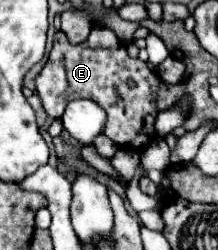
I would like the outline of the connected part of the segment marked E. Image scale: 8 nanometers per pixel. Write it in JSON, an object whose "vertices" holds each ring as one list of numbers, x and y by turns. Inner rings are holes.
{"vertices":[[94,27,90,37,80,45,68,43,68,37,58,31,54,35,50,57,36,77,36,89,42,99,42,107,52,119,62,117,70,99,92,99,106,111,106,125,102,133,116,145,130,145,136,151,144,149,154,135,154,121,158,113,154,105,154,93,158,91,158,83,158,75,150,71,144,61,130,59,126,47,120,45,118,37,108,27],[130,81,136,85,130,87]]}

